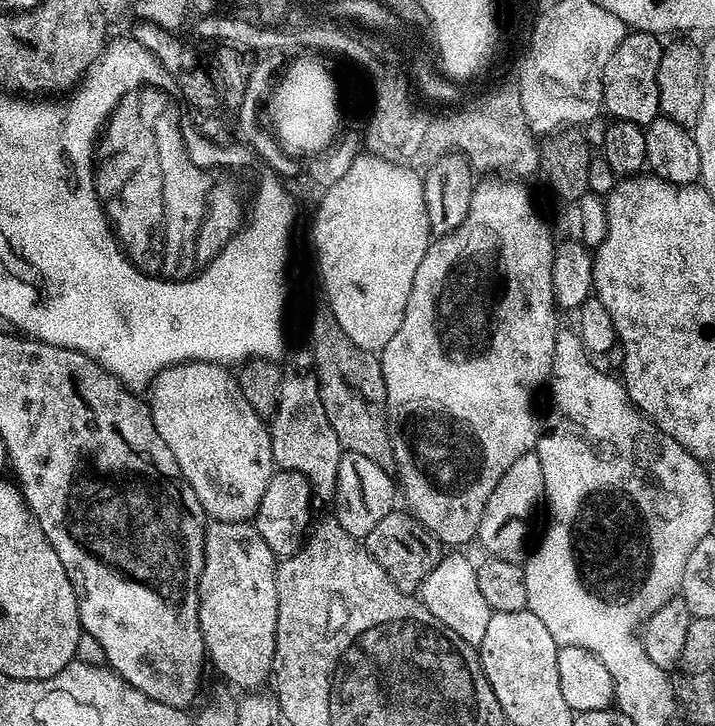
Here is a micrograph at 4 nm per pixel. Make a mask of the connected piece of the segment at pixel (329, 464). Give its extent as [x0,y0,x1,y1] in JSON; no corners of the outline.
[271,368,342,499]

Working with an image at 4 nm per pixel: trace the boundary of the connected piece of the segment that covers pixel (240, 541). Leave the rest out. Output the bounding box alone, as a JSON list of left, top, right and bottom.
[200,520,278,690]

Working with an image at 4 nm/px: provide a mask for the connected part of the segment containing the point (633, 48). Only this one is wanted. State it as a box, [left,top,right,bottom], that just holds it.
[604,31,662,126]

